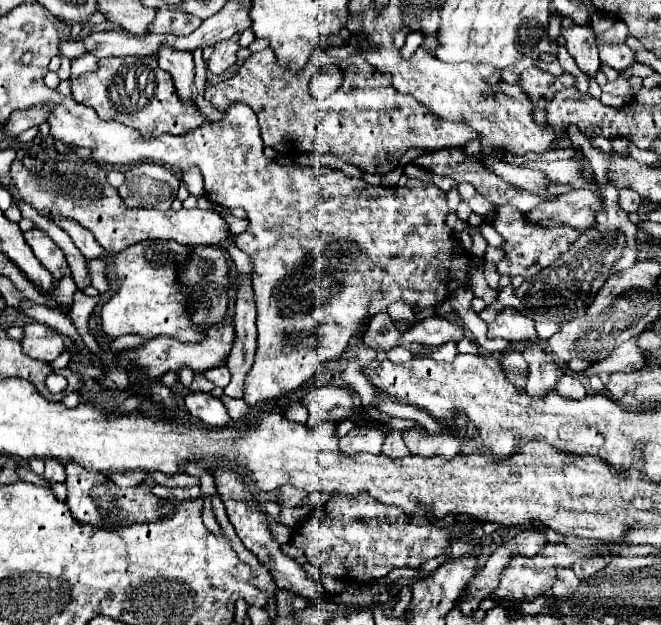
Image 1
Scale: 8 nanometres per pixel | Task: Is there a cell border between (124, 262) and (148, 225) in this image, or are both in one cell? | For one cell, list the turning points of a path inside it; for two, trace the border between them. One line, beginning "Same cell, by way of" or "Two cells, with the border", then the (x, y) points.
Two cells, with the border (115, 255), (128, 249), (135, 243), (142, 243), (146, 240), (173, 240), (189, 247)

